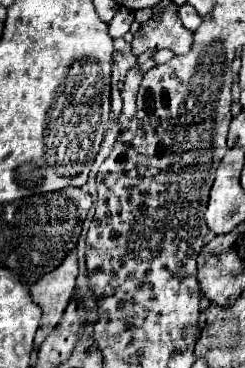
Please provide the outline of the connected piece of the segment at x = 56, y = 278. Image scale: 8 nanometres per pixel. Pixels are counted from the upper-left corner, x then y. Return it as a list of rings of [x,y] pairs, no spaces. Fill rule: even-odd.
[[[72,250],[66,256],[66,262],[58,266],[58,270],[44,274],[32,288],[32,300],[40,306],[42,314],[42,324],[36,332],[34,338],[34,350],[40,348],[40,344],[46,340],[46,336],[56,328],[60,322],[60,316],[64,314],[72,292],[74,292],[74,282],[78,276],[78,260],[76,260],[76,250]]]

